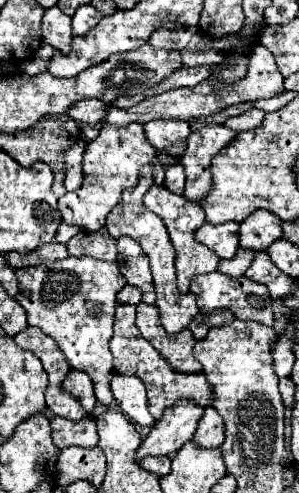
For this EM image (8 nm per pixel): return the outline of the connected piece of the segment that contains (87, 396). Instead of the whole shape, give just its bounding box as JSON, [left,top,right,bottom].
[62,370,96,414]

